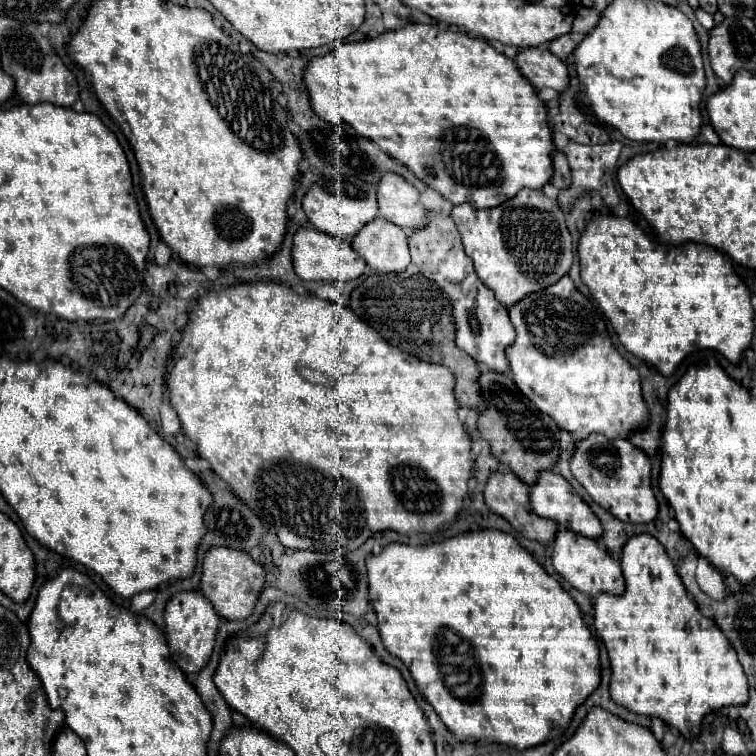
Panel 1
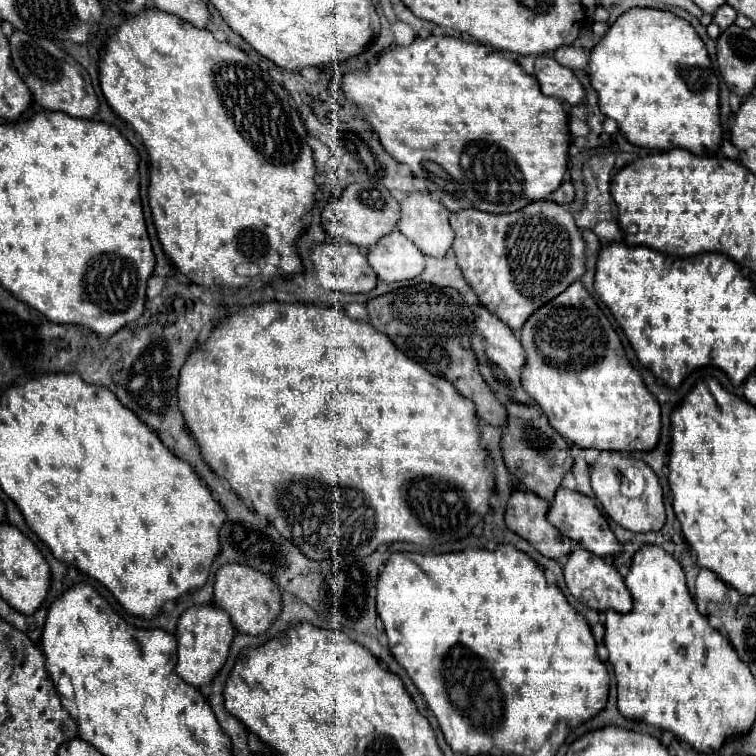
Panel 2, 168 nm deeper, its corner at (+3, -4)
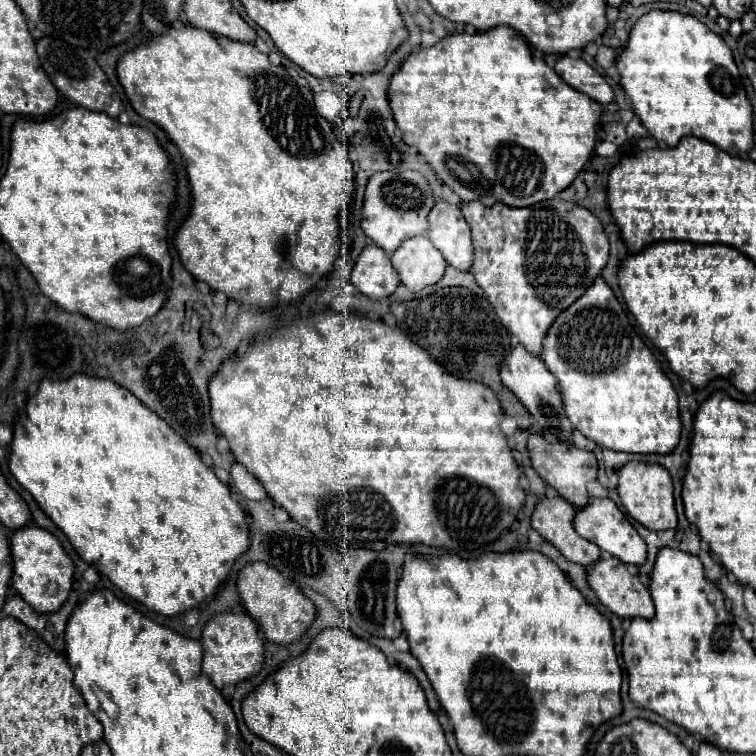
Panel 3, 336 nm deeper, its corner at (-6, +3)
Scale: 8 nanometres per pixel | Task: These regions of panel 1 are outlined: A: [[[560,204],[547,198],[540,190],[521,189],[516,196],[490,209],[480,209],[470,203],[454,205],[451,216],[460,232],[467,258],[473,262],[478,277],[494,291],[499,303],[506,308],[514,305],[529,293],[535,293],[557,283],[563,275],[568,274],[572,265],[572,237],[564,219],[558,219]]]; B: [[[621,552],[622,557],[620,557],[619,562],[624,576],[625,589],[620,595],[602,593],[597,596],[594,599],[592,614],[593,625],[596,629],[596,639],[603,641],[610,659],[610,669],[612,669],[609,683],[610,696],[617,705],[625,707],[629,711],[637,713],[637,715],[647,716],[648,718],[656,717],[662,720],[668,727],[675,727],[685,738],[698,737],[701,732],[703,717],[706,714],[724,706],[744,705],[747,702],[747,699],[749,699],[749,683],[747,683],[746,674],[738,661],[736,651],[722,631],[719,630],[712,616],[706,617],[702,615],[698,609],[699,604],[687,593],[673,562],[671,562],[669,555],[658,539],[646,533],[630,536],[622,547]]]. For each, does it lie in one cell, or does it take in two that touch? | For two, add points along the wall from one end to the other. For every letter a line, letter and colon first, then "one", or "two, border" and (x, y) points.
A: one
B: one

